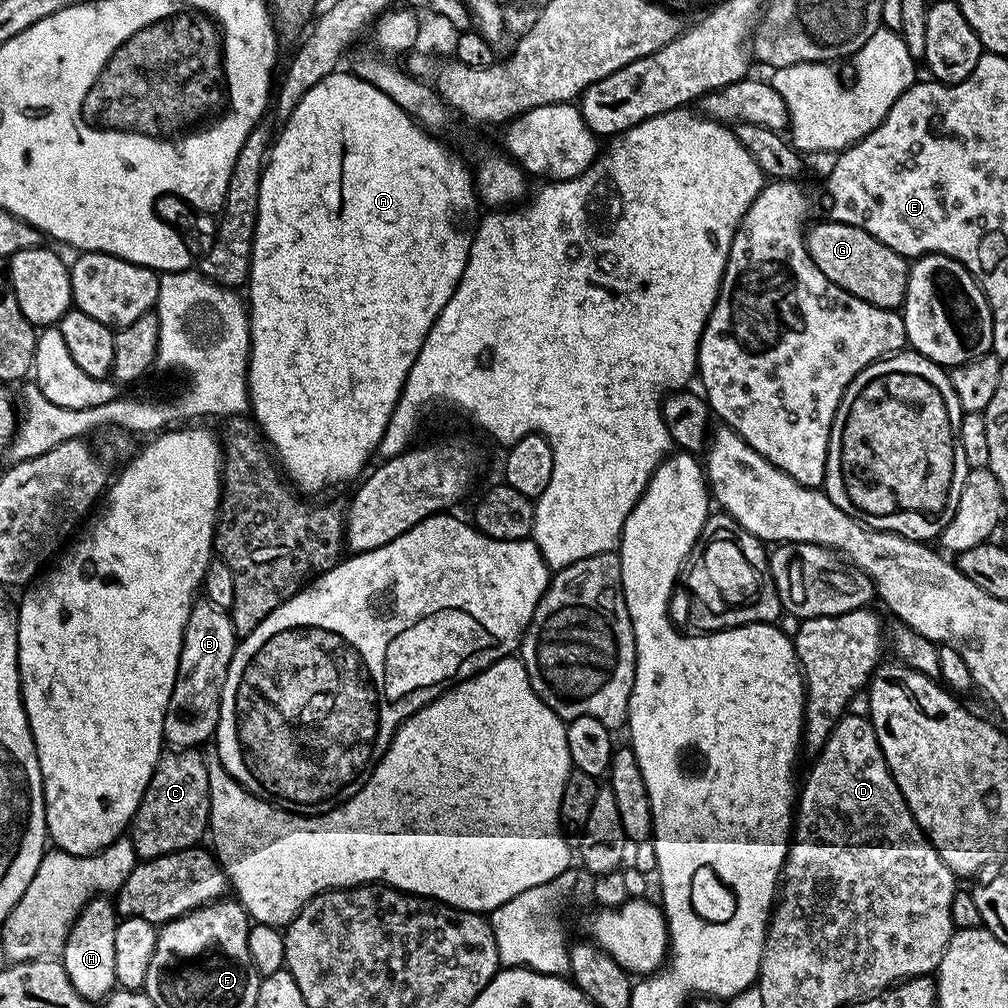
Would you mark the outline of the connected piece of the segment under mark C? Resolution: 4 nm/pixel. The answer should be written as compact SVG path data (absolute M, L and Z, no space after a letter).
M196 748L168 750L156 763L146 794L130 825L130 839L141 861L195 848L209 831L210 778L205 753Z

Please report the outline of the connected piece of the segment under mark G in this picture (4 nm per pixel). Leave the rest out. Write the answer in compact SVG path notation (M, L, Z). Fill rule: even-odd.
M827 218L821 220L821 224L813 223L806 232L808 253L814 266L818 266L834 286L854 294L859 300L885 310L903 309L910 267L906 257L890 250L890 246L878 242L878 238L858 226L839 224Z

